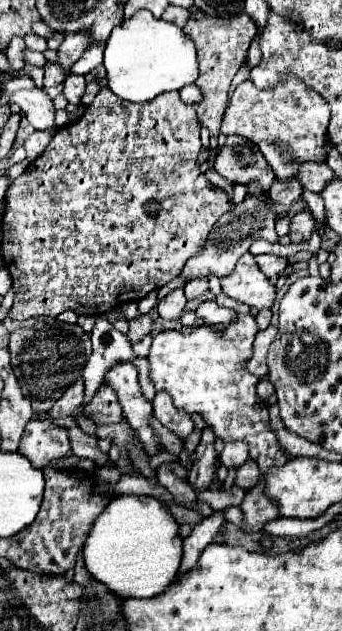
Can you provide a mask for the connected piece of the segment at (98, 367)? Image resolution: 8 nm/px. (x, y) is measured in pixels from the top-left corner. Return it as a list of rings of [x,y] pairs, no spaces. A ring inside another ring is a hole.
[[[103,316],[97,318],[95,328],[93,328],[93,332],[91,332],[91,342],[93,342],[93,354],[91,354],[87,366],[85,366],[85,372],[83,372],[83,380],[85,380],[85,400],[83,400],[83,406],[81,406],[77,412],[73,412],[73,416],[79,416],[79,414],[83,412],[83,408],[89,404],[89,400],[93,400],[93,396],[95,396],[97,390],[99,390],[99,386],[105,382],[107,372],[109,372],[115,364],[123,364],[123,362],[131,362],[131,364],[134,364],[137,367],[139,371],[139,384],[141,388],[143,388],[147,400],[151,400],[151,398],[155,396],[157,390],[153,388],[153,382],[151,382],[151,379],[149,378],[150,365],[148,360],[137,356],[137,354],[133,352],[131,342],[127,340],[127,336],[121,334],[119,330],[115,330],[113,324],[111,324],[107,318],[103,318]]]

